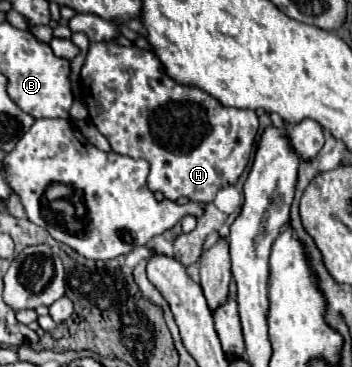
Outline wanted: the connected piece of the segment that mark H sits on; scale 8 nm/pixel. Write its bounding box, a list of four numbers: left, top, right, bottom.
[82,42,258,204]

